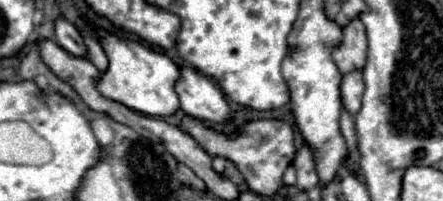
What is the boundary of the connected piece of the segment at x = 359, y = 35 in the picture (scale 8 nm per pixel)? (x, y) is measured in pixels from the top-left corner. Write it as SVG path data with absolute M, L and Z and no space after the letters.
M359 18L351 20L343 28L343 42L333 50L333 60L337 62L341 74L361 70L367 58L367 36Z

